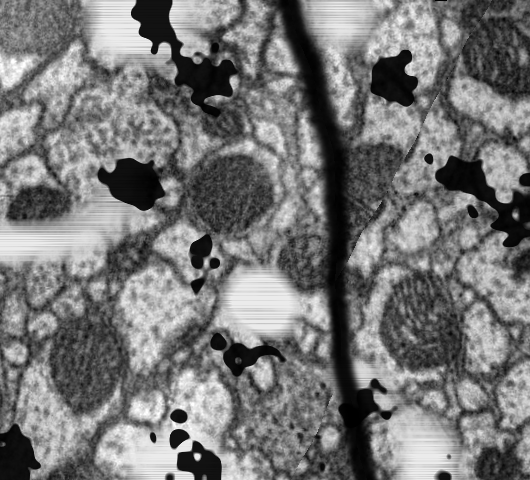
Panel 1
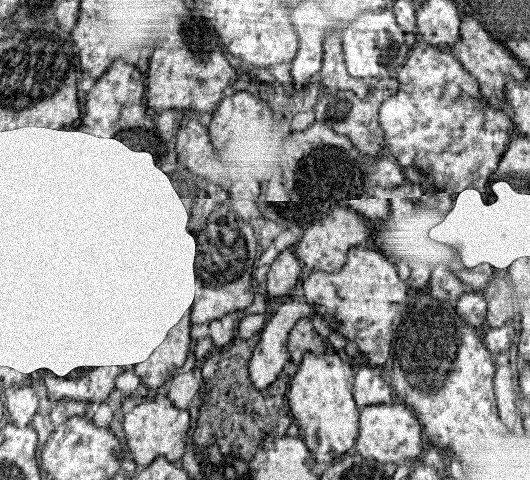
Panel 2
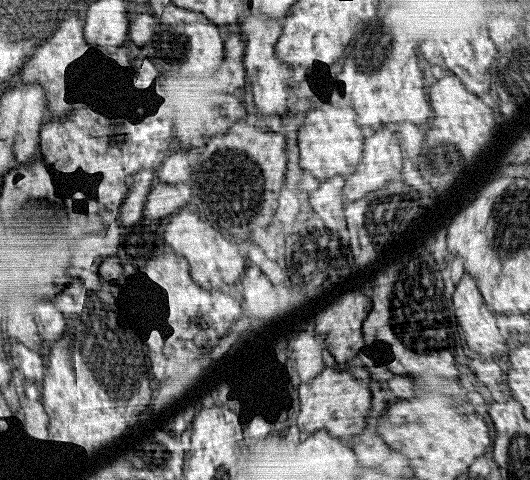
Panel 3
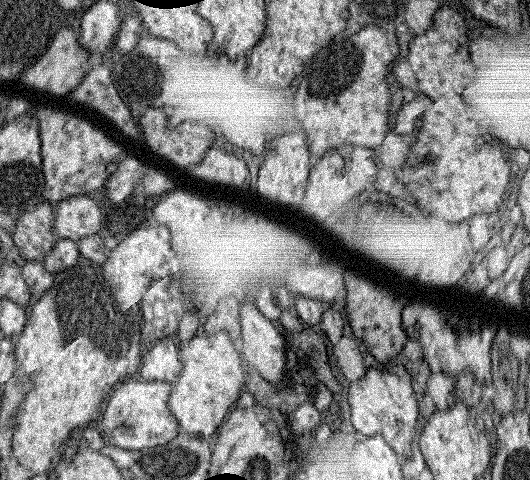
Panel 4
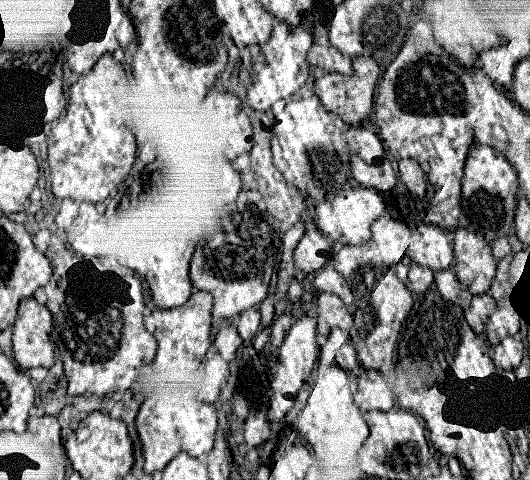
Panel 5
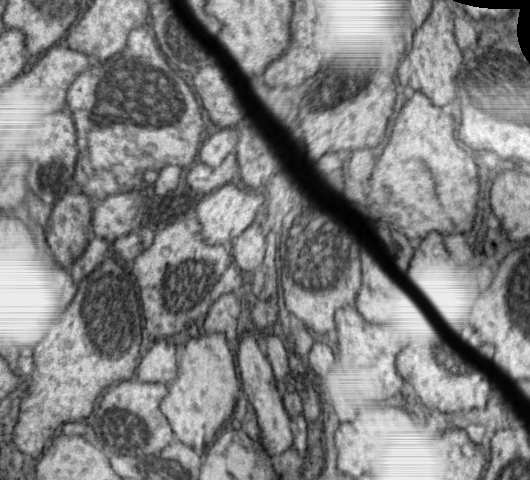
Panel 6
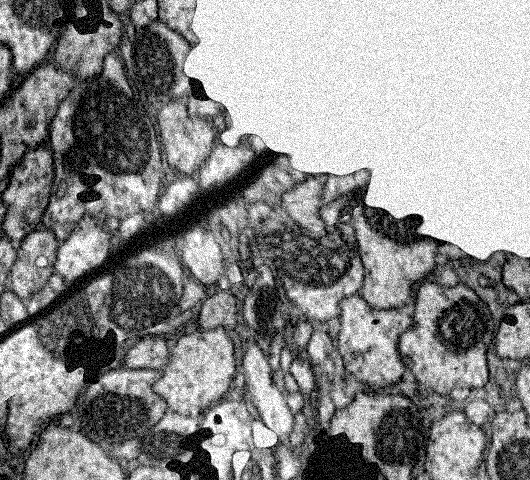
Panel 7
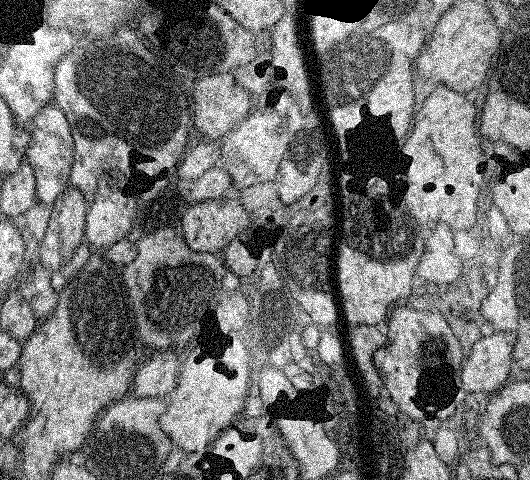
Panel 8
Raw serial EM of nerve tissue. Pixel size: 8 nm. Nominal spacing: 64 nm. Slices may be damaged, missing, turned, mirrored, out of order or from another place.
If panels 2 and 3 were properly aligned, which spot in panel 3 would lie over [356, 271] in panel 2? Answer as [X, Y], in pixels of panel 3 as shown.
[180, 289]

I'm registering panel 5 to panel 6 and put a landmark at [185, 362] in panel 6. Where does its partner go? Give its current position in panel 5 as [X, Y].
[346, 389]

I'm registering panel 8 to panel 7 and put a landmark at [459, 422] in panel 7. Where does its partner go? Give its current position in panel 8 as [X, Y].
[426, 450]

